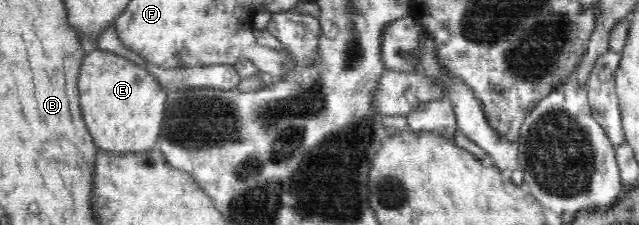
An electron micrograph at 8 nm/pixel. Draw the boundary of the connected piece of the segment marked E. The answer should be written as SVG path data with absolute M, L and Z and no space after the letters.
M91 49L82 61L78 92L82 118L98 149L129 153L156 147L168 92L145 67L111 51Z

